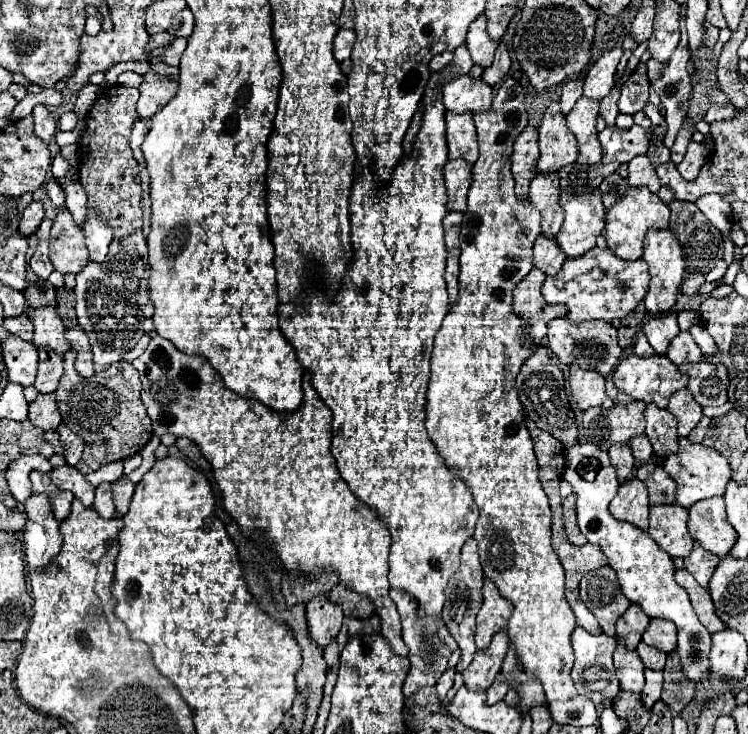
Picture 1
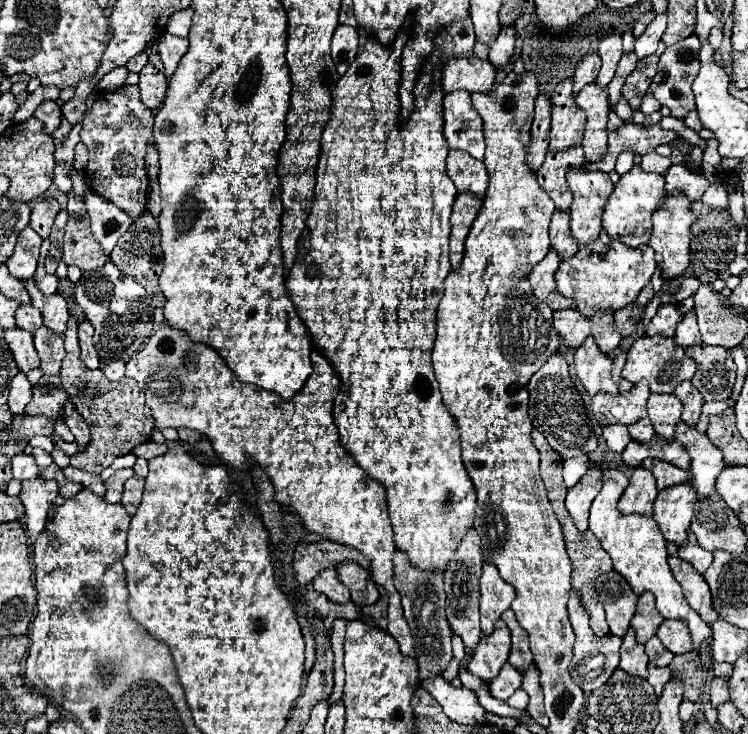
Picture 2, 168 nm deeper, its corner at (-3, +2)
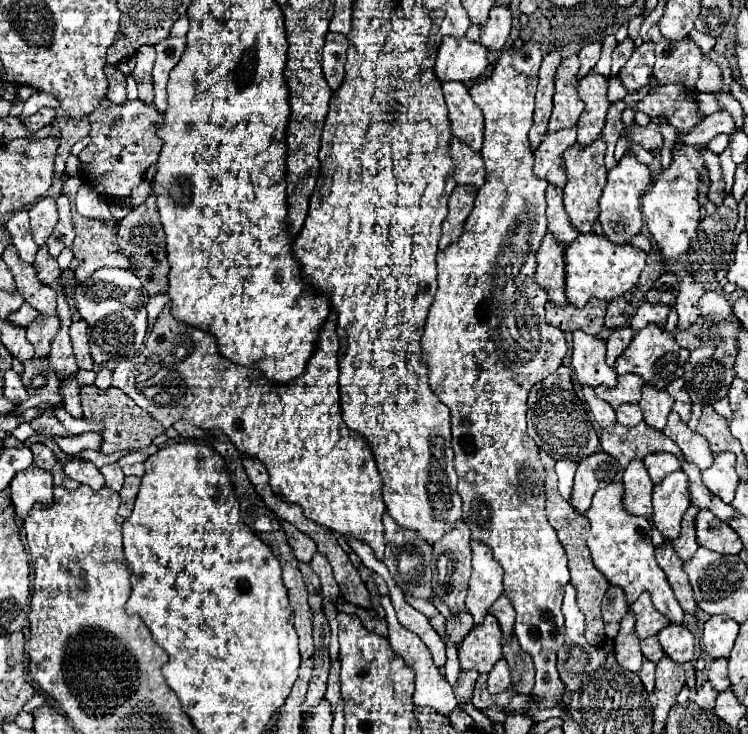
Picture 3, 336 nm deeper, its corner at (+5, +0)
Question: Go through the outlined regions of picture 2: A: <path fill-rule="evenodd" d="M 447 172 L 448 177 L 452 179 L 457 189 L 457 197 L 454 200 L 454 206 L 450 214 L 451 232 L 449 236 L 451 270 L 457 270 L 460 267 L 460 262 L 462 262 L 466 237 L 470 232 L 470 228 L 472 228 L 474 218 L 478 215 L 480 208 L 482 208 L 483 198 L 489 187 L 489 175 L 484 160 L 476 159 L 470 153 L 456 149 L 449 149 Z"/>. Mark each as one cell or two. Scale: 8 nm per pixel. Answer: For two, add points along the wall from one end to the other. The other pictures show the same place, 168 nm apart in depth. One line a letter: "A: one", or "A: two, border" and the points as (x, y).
A: two, border (457, 194), (470, 192), (482, 198)

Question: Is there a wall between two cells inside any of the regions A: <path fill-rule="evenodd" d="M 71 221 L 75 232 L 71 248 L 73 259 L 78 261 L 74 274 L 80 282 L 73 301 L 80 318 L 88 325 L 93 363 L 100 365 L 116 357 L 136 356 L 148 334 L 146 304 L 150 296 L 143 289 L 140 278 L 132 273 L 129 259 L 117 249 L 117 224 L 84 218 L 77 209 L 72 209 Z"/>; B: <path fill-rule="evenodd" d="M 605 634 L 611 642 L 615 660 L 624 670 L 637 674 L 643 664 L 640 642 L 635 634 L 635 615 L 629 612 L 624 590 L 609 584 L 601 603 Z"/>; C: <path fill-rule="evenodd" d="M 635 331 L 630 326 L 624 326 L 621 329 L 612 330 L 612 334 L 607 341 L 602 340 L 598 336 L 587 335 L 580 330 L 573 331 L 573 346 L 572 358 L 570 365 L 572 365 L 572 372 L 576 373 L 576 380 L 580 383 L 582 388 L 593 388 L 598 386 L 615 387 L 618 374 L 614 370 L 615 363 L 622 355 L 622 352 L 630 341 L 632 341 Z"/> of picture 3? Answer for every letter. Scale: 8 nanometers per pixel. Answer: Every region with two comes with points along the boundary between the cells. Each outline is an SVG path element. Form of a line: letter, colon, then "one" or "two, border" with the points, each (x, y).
A: two, border (130, 270), (121, 267), (101, 267), (80, 282)
B: two, border (628, 611), (619, 622), (617, 634), (610, 641)
C: two, border (606, 341), (605, 361), (613, 368)

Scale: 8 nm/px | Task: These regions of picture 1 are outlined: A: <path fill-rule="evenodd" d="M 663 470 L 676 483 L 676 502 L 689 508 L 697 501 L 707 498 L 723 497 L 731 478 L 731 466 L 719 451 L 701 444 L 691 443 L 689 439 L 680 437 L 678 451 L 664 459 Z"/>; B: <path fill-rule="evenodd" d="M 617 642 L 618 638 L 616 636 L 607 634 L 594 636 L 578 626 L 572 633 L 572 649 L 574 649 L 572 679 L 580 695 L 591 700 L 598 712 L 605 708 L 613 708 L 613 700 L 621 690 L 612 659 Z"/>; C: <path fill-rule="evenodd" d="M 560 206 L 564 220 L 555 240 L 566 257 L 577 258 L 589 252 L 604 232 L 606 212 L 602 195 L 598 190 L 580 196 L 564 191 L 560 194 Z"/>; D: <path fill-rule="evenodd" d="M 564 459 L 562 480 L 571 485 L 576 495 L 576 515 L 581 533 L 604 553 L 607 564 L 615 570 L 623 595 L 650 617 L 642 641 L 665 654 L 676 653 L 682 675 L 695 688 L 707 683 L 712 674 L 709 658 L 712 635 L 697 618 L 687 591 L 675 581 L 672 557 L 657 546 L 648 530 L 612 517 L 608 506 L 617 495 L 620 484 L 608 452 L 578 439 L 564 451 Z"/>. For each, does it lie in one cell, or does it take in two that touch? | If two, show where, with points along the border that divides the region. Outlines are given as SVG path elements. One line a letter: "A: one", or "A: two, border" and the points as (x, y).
A: one
B: one
C: one
D: two, border (650, 618), (664, 618), (673, 624), (677, 633), (674, 651)

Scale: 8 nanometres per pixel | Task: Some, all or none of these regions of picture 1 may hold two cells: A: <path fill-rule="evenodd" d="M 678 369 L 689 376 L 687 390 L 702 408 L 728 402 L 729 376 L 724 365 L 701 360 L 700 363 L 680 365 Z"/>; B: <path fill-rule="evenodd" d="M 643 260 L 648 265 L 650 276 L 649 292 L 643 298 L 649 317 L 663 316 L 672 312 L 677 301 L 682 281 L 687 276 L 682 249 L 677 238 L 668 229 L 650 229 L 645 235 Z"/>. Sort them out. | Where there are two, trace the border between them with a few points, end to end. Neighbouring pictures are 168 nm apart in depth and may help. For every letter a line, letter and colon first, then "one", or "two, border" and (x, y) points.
A: one
B: one

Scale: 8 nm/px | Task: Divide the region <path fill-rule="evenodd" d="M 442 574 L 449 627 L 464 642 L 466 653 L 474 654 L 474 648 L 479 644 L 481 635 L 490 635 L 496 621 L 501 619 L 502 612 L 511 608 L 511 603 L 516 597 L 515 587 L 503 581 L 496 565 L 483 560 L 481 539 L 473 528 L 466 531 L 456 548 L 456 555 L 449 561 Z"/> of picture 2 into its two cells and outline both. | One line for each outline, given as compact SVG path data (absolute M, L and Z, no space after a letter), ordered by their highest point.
M470 528L460 540L456 555L444 569L443 584L446 592L445 612L452 632L464 642L466 653L474 654L474 648L481 640L480 624L480 576L483 569L483 554L481 552L481 539L475 529Z
M490 561L483 562L480 576L480 624L483 635L490 635L502 612L511 608L516 597L515 587L504 582L498 568Z

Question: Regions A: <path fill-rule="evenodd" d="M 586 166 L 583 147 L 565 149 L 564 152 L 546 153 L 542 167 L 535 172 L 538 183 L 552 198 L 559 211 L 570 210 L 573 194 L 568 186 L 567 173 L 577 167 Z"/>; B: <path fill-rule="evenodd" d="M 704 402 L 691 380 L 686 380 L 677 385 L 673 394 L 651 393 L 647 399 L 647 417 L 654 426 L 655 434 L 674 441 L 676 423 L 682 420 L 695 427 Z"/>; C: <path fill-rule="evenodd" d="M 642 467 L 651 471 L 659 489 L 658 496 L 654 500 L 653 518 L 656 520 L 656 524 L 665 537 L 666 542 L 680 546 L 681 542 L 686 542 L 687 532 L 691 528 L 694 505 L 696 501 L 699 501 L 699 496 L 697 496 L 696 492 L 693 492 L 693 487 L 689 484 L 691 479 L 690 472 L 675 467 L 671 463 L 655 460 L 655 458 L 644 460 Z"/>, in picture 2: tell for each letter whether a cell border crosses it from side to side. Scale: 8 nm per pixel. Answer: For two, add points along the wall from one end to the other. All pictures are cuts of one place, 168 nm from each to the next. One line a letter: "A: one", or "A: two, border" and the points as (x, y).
A: one
B: two, border (672, 394), (682, 405), (681, 419)
C: two, border (689, 480), (687, 479), (659, 490)

